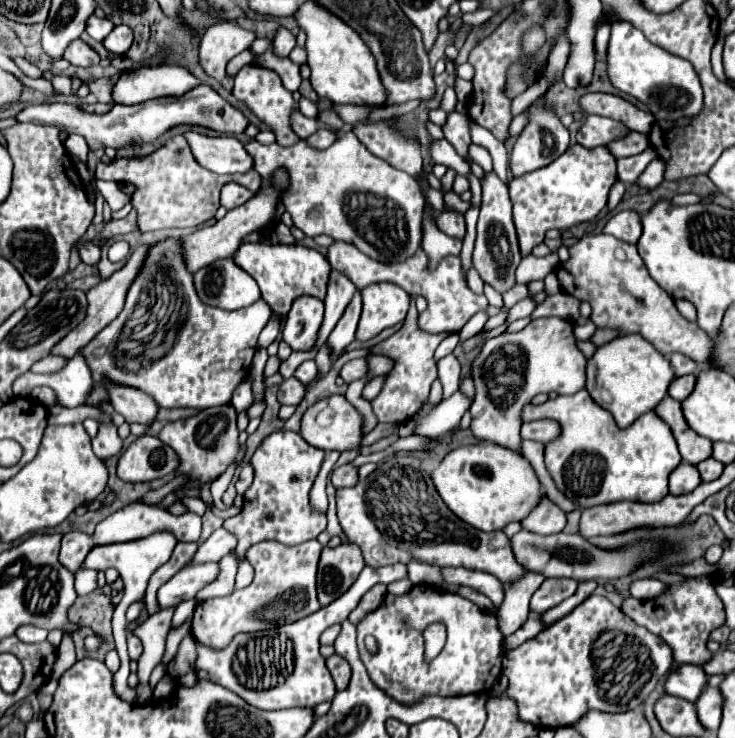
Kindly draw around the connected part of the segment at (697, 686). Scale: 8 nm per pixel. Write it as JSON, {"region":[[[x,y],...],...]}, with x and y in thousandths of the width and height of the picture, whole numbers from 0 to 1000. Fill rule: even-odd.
{"region":[[[924,900],[916,905],[905,924],[905,938],[913,943],[948,949],[951,938],[956,938],[962,927],[962,913],[946,900]]]}

